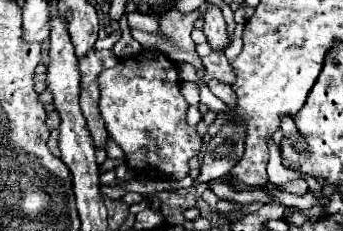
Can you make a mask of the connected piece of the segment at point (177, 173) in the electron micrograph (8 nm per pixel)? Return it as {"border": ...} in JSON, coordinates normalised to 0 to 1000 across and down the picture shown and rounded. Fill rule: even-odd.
{"border":[[[411,221],[405,247],[353,255],[341,290],[294,316],[289,472],[312,576],[359,645],[364,706],[382,740],[446,723],[493,775],[551,758],[545,697],[580,671],[592,602],[574,558],[545,532],[545,437],[522,394],[522,307],[504,264],[469,229]]]}

